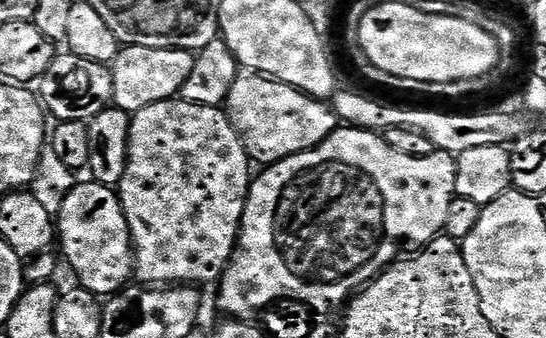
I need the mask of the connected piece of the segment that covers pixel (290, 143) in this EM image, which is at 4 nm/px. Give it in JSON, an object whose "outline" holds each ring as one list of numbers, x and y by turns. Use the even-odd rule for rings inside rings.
{"outline":[[249,70,239,71,236,82,232,82,224,111,246,147,246,155,258,166,269,166,292,154,306,152,324,143,340,127,329,103]]}

